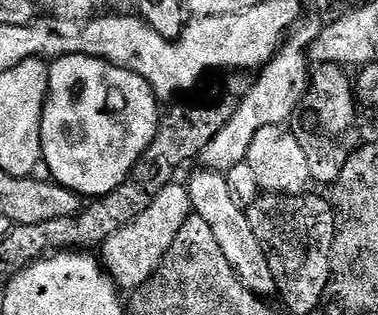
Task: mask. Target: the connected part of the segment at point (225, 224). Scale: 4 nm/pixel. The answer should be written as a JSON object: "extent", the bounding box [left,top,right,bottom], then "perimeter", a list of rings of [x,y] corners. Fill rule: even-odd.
{"extent":[186,169,276,297],"perimeter":[[[200,169],[192,180],[187,180],[186,186],[193,212],[210,227],[210,233],[214,235],[214,241],[222,257],[240,280],[240,285],[257,297],[268,297],[268,294],[271,296],[276,286],[272,280],[270,267],[266,265],[265,257],[250,233],[247,214],[231,200],[224,175],[218,171]]]}

